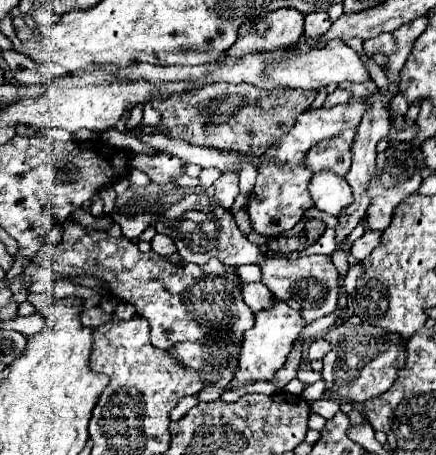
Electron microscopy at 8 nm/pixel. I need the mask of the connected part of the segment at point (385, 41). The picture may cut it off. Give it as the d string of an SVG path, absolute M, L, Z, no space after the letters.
M381 33L379 37L373 37L369 41L363 41L363 51L371 57L373 53L391 53L391 49L395 49L395 41L391 33Z

